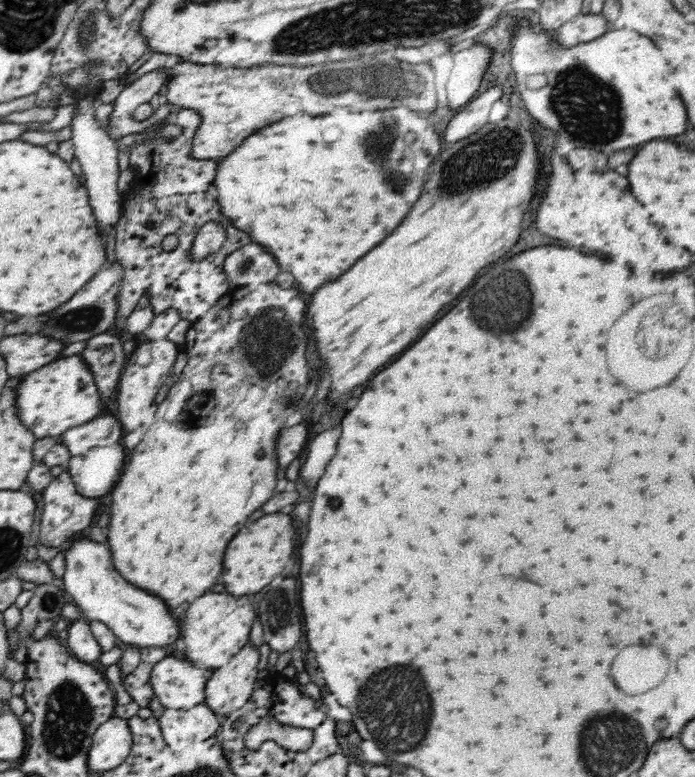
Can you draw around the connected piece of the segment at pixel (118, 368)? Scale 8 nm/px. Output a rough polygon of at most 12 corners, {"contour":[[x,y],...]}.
{"contour":[[89,338],[78,354],[104,401],[116,390],[127,359],[120,338]]}

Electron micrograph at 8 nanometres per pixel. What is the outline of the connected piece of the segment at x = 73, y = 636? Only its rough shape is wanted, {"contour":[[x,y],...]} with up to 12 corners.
{"contour":[[73,621],[67,646],[85,663],[102,652],[88,621]]}

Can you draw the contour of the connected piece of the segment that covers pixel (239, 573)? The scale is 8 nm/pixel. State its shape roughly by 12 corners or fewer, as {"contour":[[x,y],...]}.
{"contour":[[292,516],[242,528],[224,556],[230,594],[256,594],[290,562]]}

